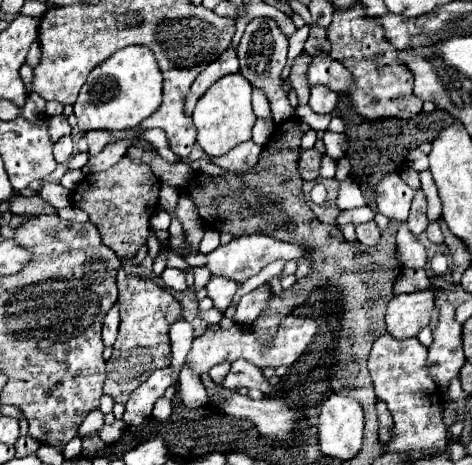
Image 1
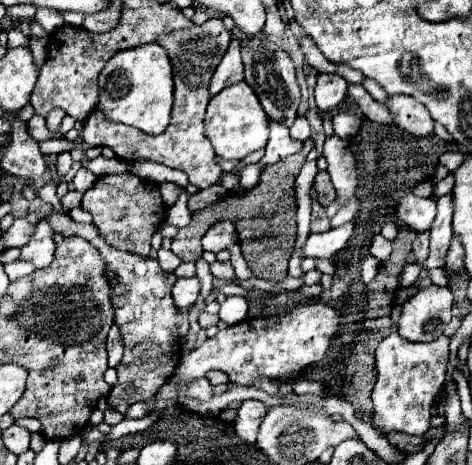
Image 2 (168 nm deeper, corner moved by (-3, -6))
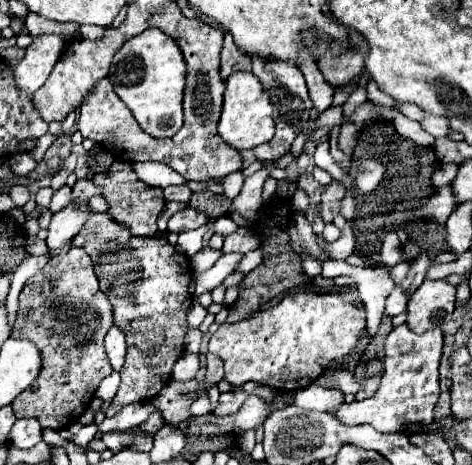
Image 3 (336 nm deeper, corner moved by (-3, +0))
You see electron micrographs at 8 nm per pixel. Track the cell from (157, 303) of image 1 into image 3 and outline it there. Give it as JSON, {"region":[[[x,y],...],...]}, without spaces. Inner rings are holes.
{"region":[[[91,214],[71,244],[83,246],[95,264],[101,290],[113,306],[115,324],[127,336],[127,356],[121,368],[121,384],[107,408],[107,416],[123,406],[143,402],[161,392],[171,380],[175,360],[183,354],[183,336],[187,332],[187,310],[191,296],[187,286],[193,272],[189,258],[161,238],[139,238],[127,226],[113,222],[107,214]]]}

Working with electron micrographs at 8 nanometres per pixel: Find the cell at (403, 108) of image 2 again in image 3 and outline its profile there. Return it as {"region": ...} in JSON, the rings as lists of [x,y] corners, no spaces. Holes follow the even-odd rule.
{"region":[[[425,112],[421,126],[431,136],[447,136],[447,132],[449,132],[449,120],[443,118],[443,116],[435,116],[431,112]]]}

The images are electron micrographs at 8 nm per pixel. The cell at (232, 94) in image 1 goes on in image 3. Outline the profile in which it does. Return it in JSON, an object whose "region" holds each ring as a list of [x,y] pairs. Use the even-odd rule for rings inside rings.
{"region":[[[233,72],[225,80],[225,98],[223,110],[217,124],[219,136],[235,150],[249,150],[263,142],[269,142],[275,132],[275,124],[271,118],[271,102],[269,96],[263,92],[261,82],[253,76],[253,72]]]}

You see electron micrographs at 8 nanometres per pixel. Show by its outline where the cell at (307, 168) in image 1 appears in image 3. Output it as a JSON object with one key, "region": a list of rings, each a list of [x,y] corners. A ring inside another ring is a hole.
{"region":[[[331,180],[331,184],[325,186],[321,194],[321,204],[319,204],[319,212],[325,224],[329,224],[333,216],[339,212],[343,196],[345,196],[345,186],[339,180]]]}

